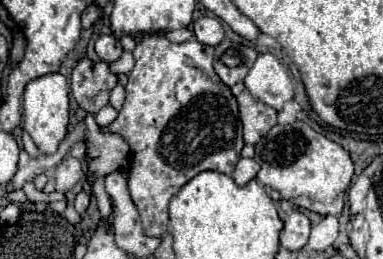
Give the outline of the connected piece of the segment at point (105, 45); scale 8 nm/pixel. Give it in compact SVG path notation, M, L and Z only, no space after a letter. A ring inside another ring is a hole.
M112 34L98 36L98 40L94 44L94 50L96 50L98 58L104 60L104 62L114 62L122 54L122 46L120 46L120 42Z

